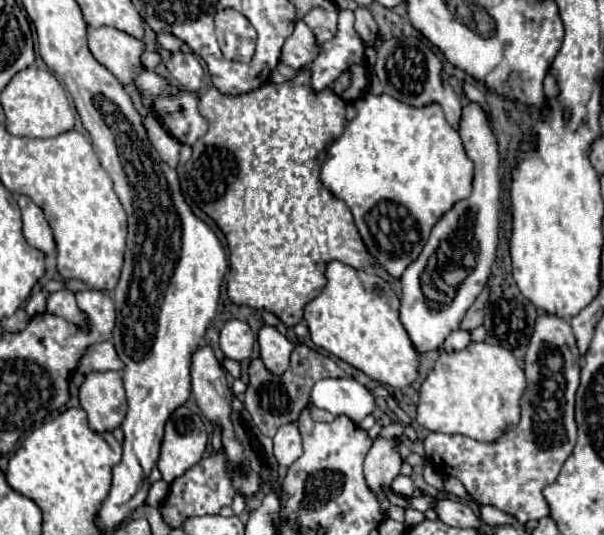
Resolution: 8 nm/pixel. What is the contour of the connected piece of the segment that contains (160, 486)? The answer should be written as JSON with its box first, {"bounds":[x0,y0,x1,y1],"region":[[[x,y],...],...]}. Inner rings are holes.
{"bounds":[147,480,169,506],"region":[[[159,480],[155,482],[151,488],[149,488],[149,496],[147,496],[147,504],[149,506],[161,506],[165,496],[167,496],[167,490],[169,490],[169,484],[165,480]]]}

